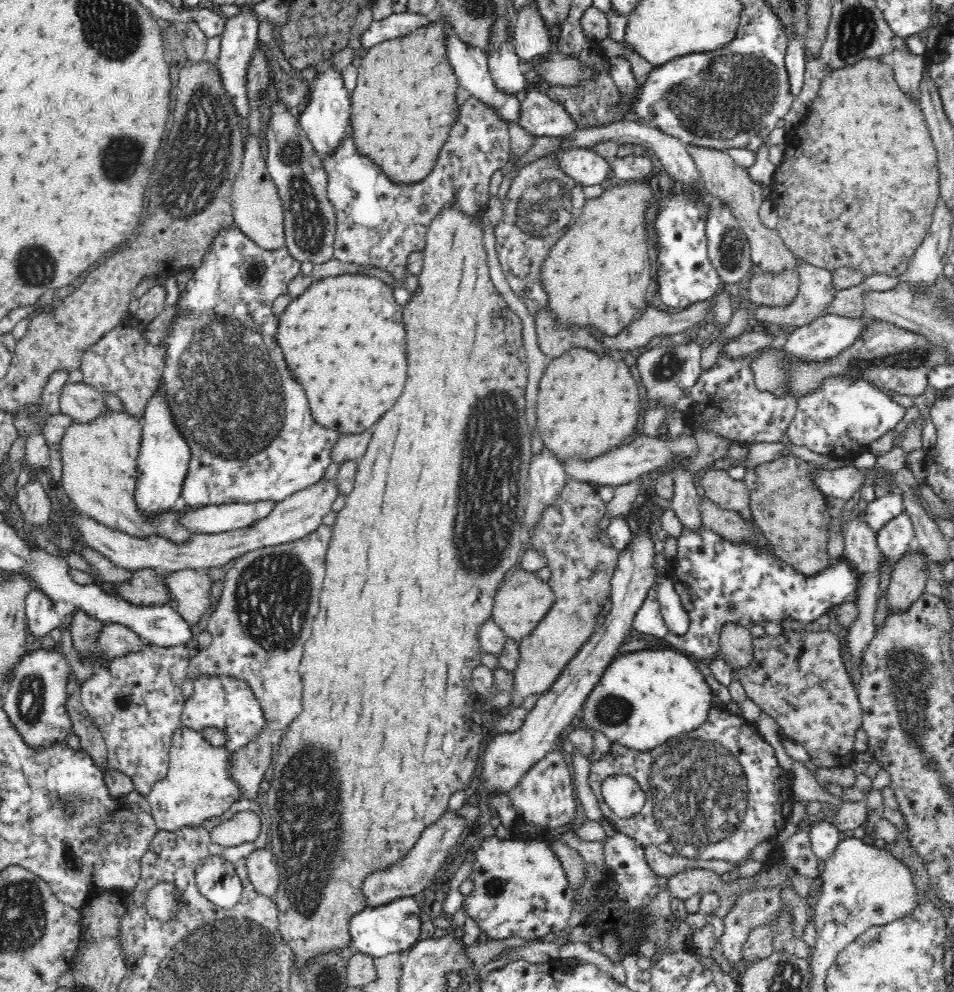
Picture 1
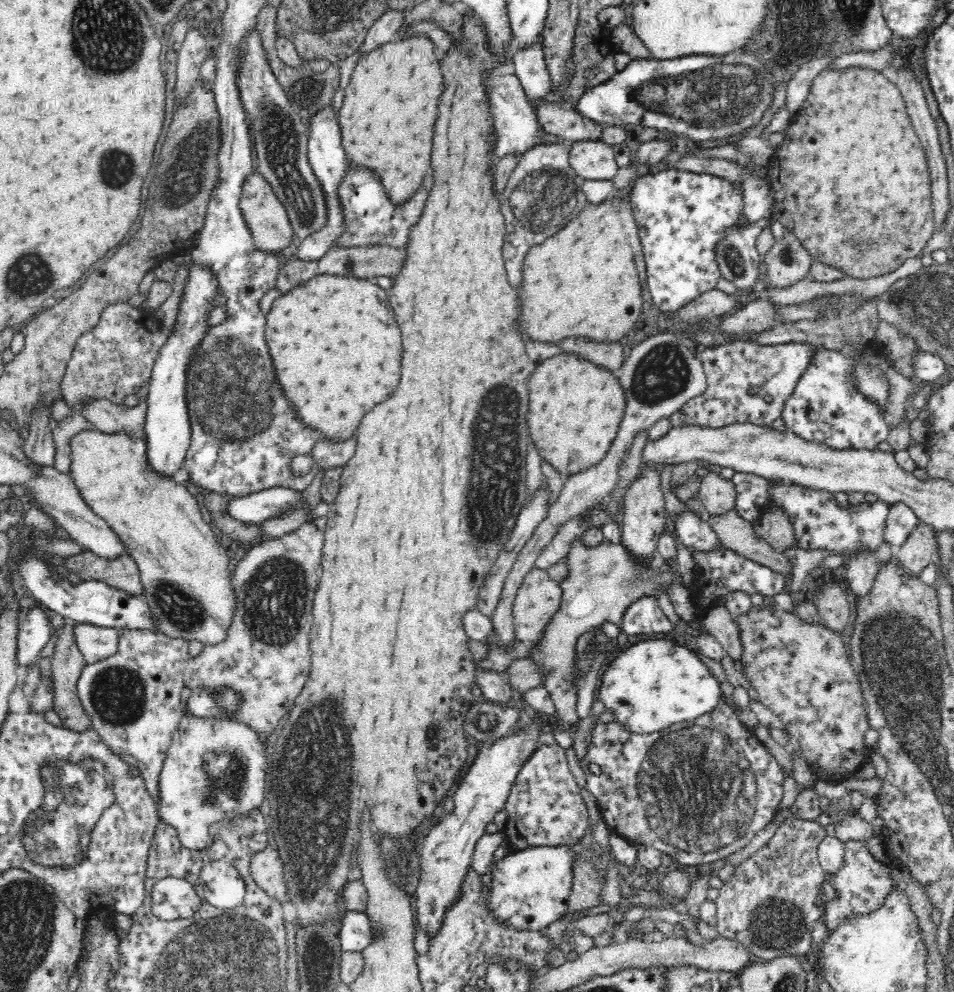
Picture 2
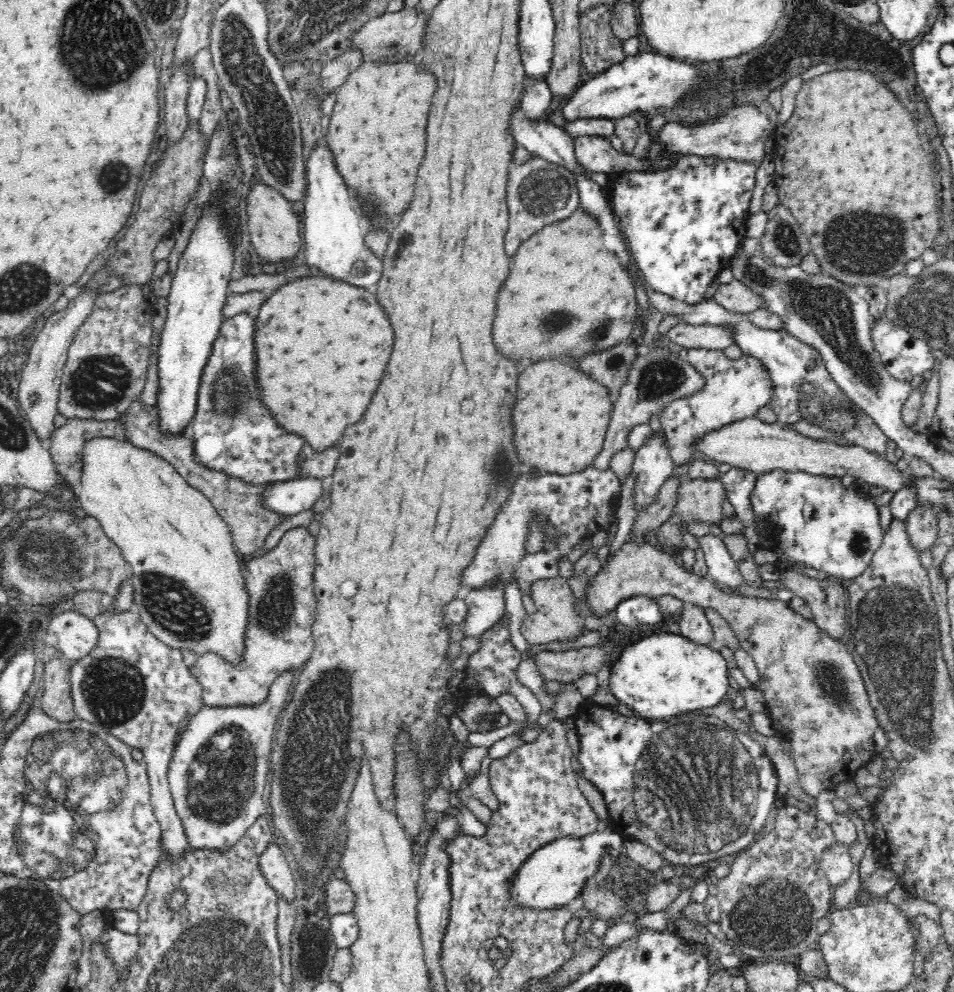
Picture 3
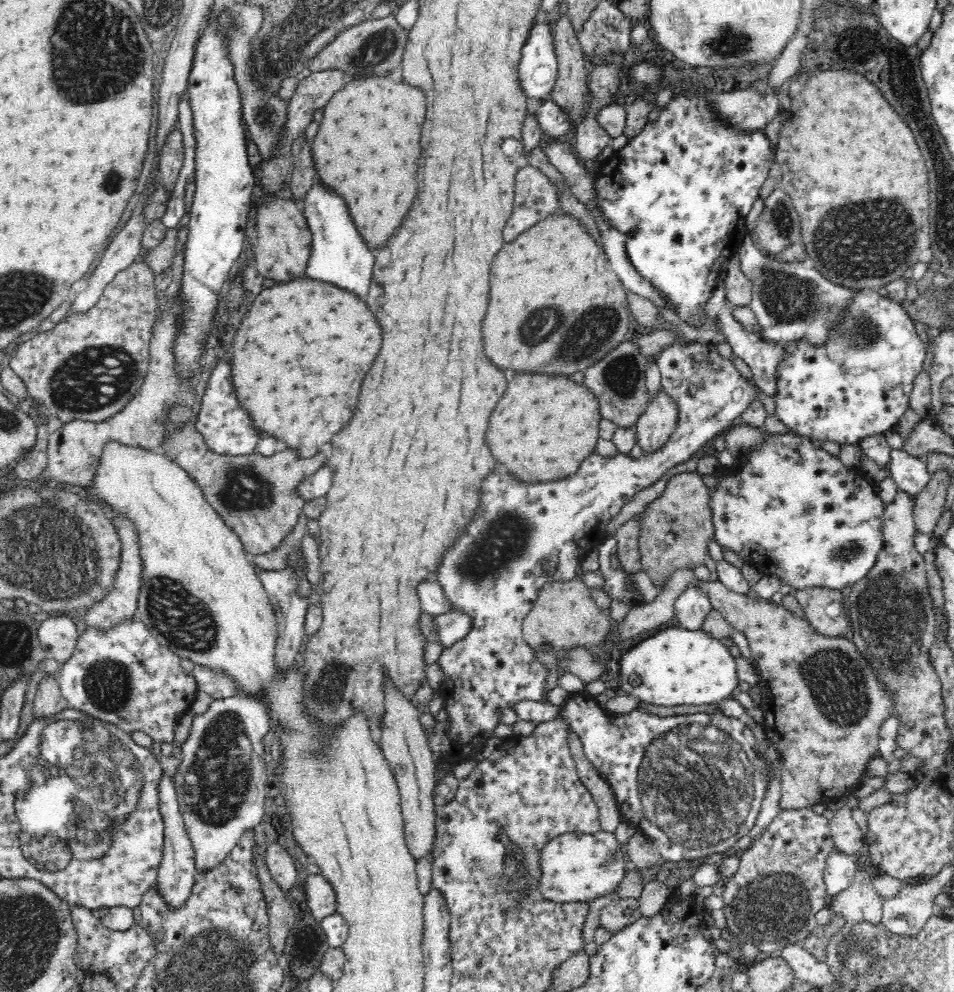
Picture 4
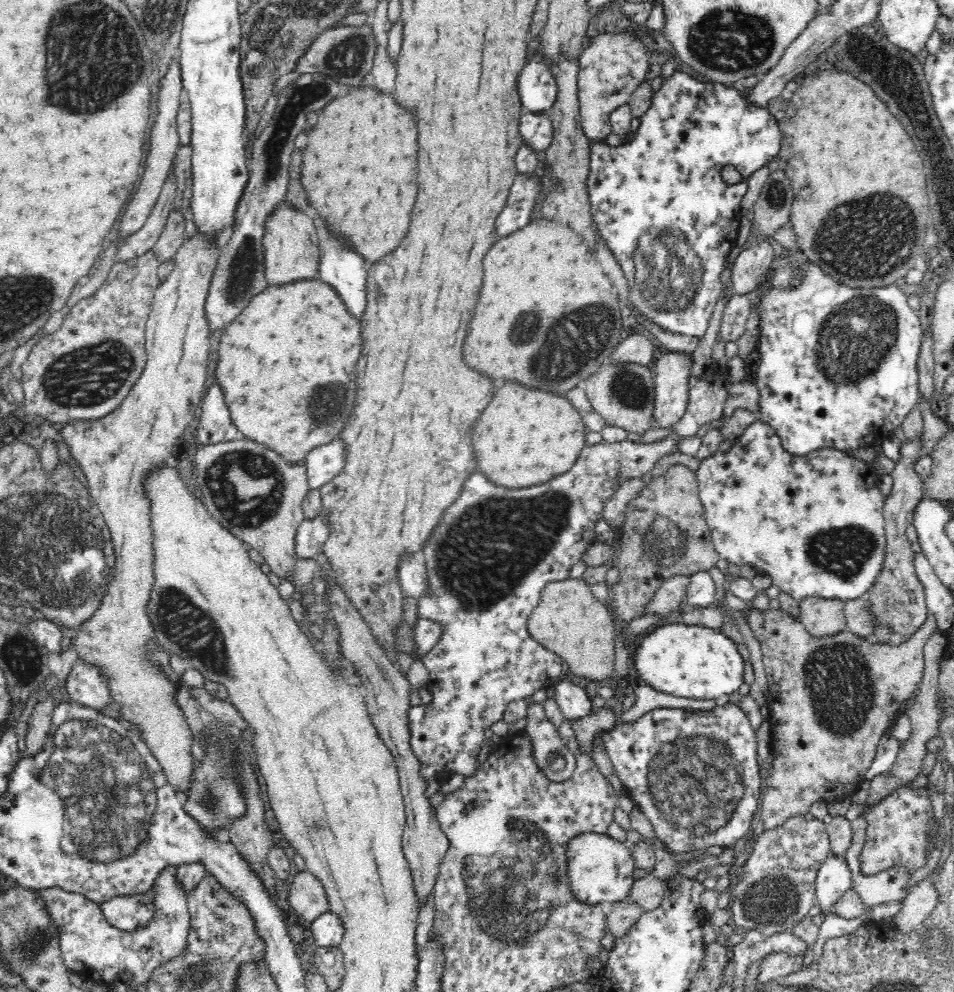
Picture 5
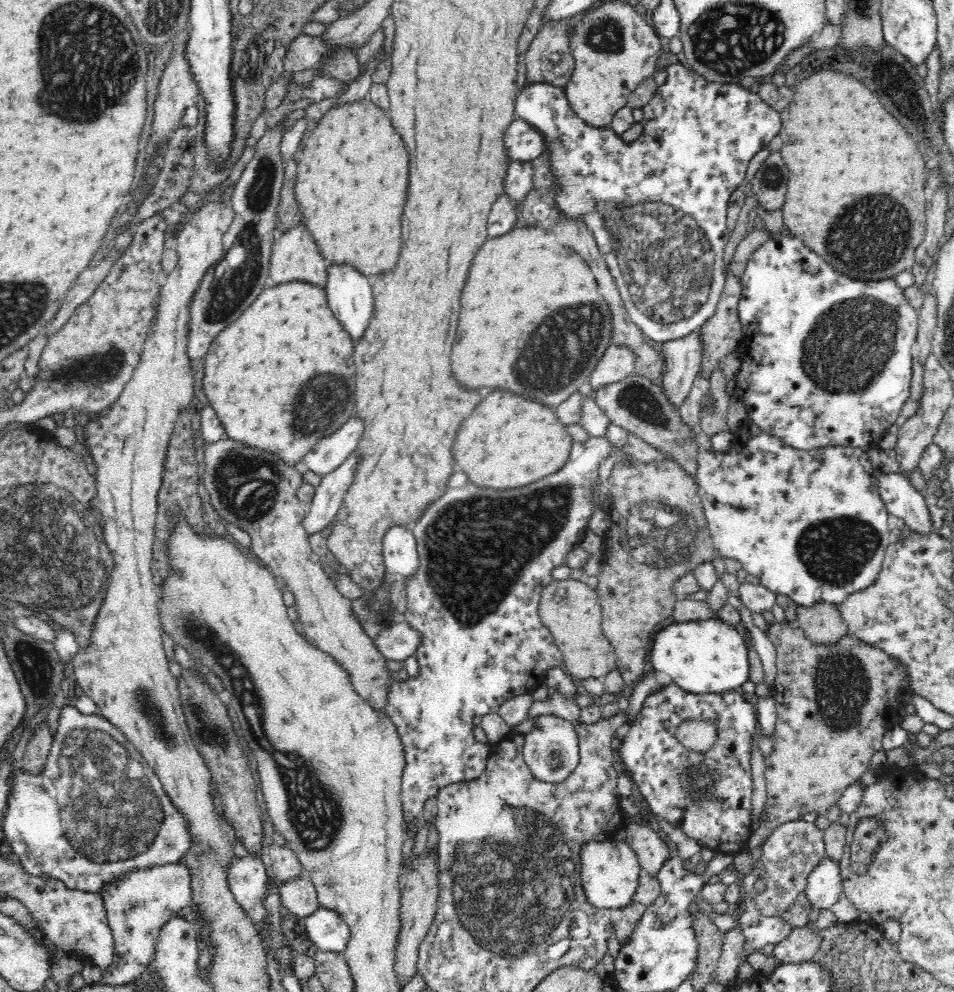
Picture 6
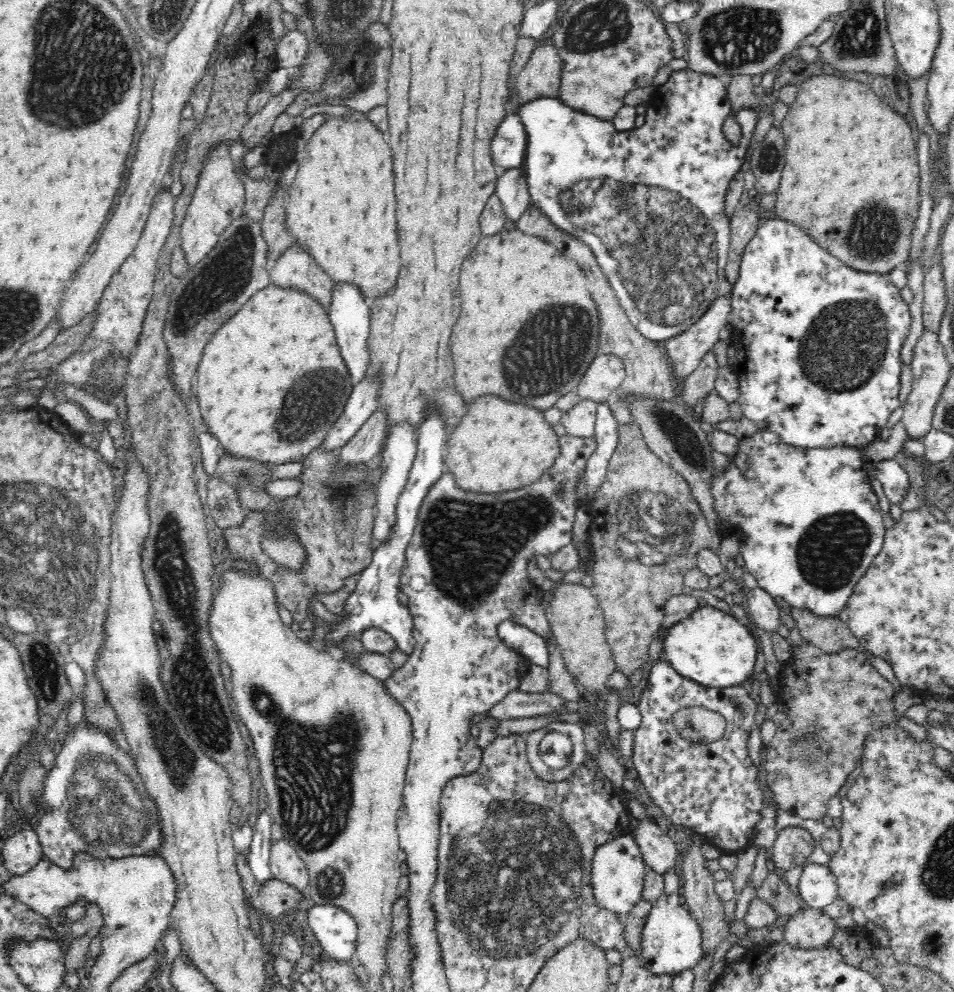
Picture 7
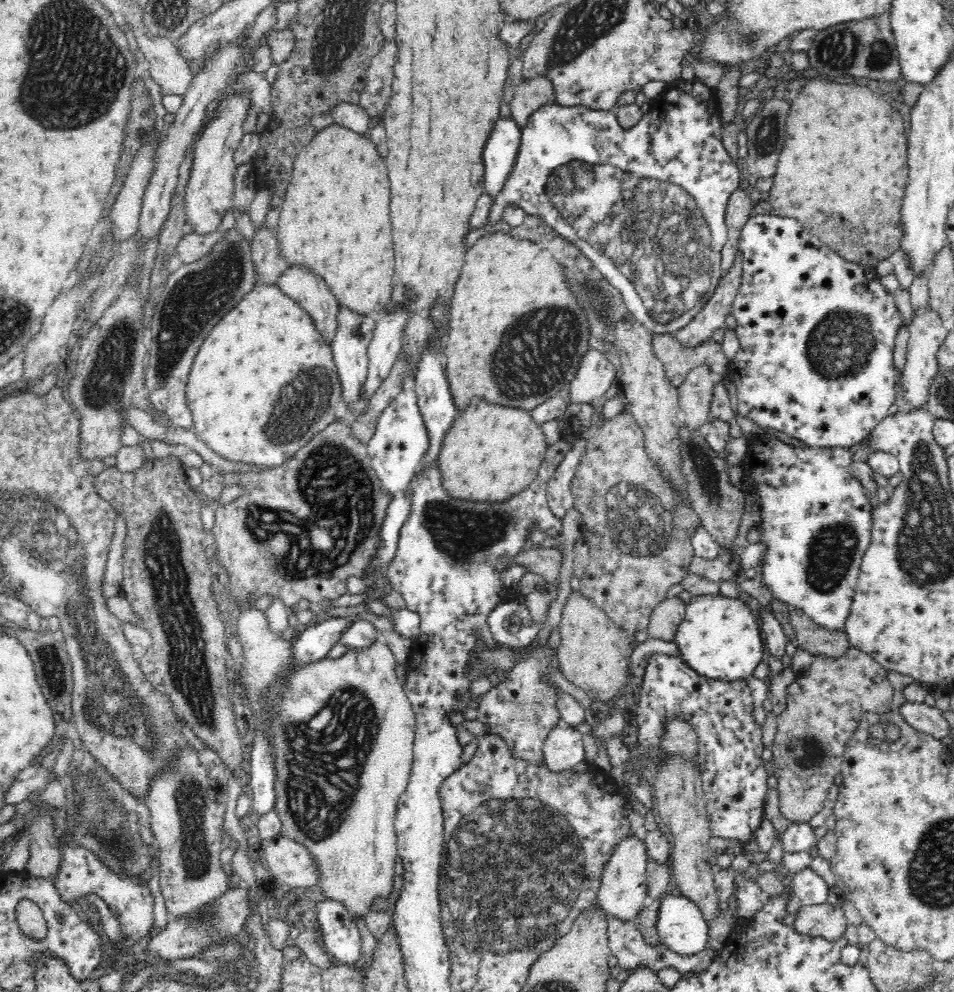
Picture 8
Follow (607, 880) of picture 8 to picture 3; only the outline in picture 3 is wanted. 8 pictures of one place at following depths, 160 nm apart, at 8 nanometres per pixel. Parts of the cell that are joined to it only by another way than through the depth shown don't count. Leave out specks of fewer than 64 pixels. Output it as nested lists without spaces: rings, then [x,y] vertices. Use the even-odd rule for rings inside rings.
[[[612,828],[580,838],[570,836],[556,838],[534,851],[522,864],[519,872],[516,872],[516,878],[512,880],[512,895],[521,906],[527,908],[544,910],[564,907],[582,894],[588,882],[594,881],[596,872],[600,870],[602,860],[606,856],[615,863],[614,858],[620,857],[623,840],[624,838]]]

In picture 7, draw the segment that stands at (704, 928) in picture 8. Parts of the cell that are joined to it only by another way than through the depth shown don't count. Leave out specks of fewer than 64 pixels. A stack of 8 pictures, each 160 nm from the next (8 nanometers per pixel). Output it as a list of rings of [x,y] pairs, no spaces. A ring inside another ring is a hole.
[[[674,868],[664,875],[664,891],[660,899],[653,904],[642,930],[642,946],[639,952],[646,959],[652,971],[656,973],[679,973],[692,969],[703,955],[700,923],[695,916],[679,902],[679,884],[675,884]]]

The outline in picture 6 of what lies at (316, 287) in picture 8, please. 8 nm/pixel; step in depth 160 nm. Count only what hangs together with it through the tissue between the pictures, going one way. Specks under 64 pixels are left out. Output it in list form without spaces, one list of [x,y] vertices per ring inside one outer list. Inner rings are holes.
[[[299,219],[297,227],[293,227],[287,234],[281,234],[275,247],[272,248],[272,252],[269,266],[269,284],[302,282],[316,287],[320,286],[320,288],[326,287],[329,264],[317,251],[316,243],[313,242],[311,234],[304,229],[303,225],[300,225]]]

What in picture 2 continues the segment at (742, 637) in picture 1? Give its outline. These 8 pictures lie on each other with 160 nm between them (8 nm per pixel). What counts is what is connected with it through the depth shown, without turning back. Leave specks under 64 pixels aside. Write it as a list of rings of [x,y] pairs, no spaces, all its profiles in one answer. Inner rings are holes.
[[[725,605],[704,608],[704,612],[698,621],[702,628],[714,635],[714,638],[720,642],[730,657],[735,661],[740,661],[742,647],[739,628]]]

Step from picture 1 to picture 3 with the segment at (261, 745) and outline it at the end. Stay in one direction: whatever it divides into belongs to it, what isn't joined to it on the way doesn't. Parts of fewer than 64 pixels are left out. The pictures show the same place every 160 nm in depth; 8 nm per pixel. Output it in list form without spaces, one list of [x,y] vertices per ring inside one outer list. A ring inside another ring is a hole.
[[[303,526],[292,528],[284,533],[280,542],[262,556],[248,558],[246,587],[250,593],[250,622],[246,634],[246,652],[240,666],[231,666],[215,654],[199,656],[190,668],[192,675],[202,685],[202,701],[205,705],[241,705],[257,703],[266,695],[268,685],[284,669],[292,667],[298,672],[308,660],[314,646],[313,627],[316,620],[317,600],[313,591],[313,571],[316,566],[314,556],[315,537]]]

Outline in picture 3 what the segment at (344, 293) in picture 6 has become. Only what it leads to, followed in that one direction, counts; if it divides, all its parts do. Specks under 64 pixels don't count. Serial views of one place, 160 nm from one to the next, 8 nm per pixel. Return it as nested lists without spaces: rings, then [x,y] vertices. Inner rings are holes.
[[[322,144],[306,155],[305,173],[303,264],[312,270],[313,275],[334,278],[368,292],[376,292],[382,259],[366,244],[360,226],[363,215],[360,204],[352,200],[344,182],[336,176],[332,160],[328,160],[328,152],[324,152]]]

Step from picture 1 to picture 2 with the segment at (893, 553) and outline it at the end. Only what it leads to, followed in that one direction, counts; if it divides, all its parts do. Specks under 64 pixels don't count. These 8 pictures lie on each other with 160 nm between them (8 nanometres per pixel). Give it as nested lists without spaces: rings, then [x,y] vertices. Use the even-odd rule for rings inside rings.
[[[890,503],[888,505],[889,511],[883,540],[895,550],[901,546],[909,532],[922,520],[906,503]]]

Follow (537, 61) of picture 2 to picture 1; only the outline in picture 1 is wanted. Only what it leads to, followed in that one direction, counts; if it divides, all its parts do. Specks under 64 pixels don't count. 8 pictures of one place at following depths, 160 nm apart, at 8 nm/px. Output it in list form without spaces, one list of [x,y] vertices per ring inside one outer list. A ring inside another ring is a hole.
[[[536,4],[524,6],[516,12],[514,25],[515,51],[523,68],[531,66],[534,58],[553,50],[549,31],[544,26]]]

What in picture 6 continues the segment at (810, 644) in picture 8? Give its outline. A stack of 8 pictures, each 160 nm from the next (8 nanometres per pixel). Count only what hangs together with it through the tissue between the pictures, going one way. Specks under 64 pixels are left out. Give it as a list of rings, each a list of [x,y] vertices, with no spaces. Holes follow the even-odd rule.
[[[820,602],[812,607],[797,607],[798,626],[814,644],[832,646],[849,634],[848,625],[836,604]]]

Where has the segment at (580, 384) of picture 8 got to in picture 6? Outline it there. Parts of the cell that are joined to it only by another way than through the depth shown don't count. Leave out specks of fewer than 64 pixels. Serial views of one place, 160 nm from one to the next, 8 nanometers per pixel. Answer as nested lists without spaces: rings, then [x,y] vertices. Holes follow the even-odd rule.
[[[611,344],[598,360],[596,368],[592,369],[587,382],[595,394],[608,384],[622,382],[624,378],[634,375],[634,364],[636,364],[636,357],[632,351]]]

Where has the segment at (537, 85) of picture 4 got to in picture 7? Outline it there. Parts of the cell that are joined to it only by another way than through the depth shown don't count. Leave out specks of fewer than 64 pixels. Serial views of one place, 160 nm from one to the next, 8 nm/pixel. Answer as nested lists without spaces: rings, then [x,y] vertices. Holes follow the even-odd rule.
[[[687,68],[681,71],[673,71],[667,83],[660,84],[655,88],[651,101],[647,104],[646,122],[639,128],[628,129],[627,131],[620,131],[616,129],[613,121],[604,120],[600,117],[584,113],[582,111],[570,108],[564,104],[559,98],[536,98],[532,102],[526,102],[519,106],[518,115],[522,119],[527,139],[525,140],[524,160],[521,164],[523,170],[523,178],[527,184],[527,191],[529,192],[529,204],[531,208],[539,210],[541,214],[549,219],[549,222],[555,224],[560,230],[564,230],[569,235],[579,238],[588,246],[592,248],[600,270],[608,276],[610,286],[616,290],[616,296],[626,316],[629,317],[631,324],[635,326],[637,332],[642,333],[646,338],[652,339],[659,343],[664,342],[671,336],[676,336],[684,332],[685,329],[690,328],[694,322],[698,321],[706,309],[712,302],[723,293],[727,286],[727,278],[725,275],[725,266],[729,258],[729,242],[731,228],[726,216],[726,192],[728,192],[728,184],[733,180],[734,176],[740,169],[747,166],[748,146],[752,140],[757,121],[760,116],[749,108],[741,110],[732,110],[732,106],[727,98],[727,89],[718,77],[712,75],[705,75],[690,71]],[[734,118],[734,122],[738,122],[740,126],[740,140],[738,144],[730,142],[722,128],[724,128],[724,120]],[[652,186],[664,186],[662,190],[656,190]],[[666,190],[676,190],[676,192],[666,192]],[[666,194],[666,196],[664,196]],[[650,218],[650,220],[648,220]],[[716,236],[716,240],[714,240]],[[668,238],[672,240],[672,246],[666,248]],[[684,250],[684,252],[682,252]],[[612,252],[612,254],[610,254]],[[718,258],[718,260],[716,260]],[[644,266],[644,268],[642,268]],[[670,274],[670,276],[668,276]]]

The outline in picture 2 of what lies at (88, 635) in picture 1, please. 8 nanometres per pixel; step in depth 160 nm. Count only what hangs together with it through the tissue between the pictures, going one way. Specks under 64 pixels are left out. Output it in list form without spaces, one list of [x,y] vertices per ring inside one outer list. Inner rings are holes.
[[[70,622],[65,627],[60,629],[60,635],[54,647],[54,652],[51,661],[52,673],[51,679],[51,693],[52,695],[52,709],[58,714],[62,724],[74,731],[83,731],[91,727],[88,715],[85,714],[83,706],[81,705],[79,696],[77,695],[77,680],[86,666],[87,661],[80,654],[76,643],[74,642],[74,633],[71,629],[73,625]]]

